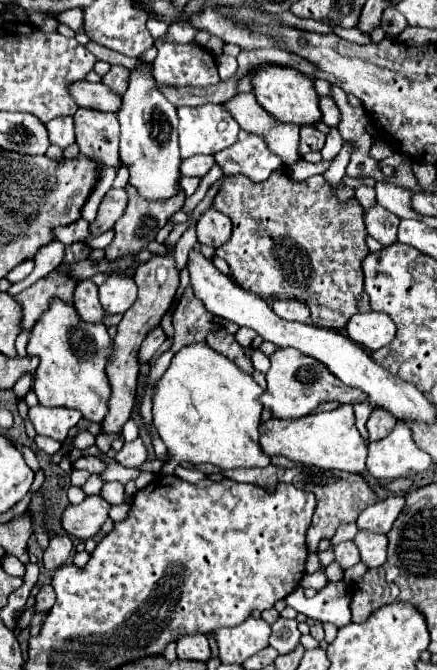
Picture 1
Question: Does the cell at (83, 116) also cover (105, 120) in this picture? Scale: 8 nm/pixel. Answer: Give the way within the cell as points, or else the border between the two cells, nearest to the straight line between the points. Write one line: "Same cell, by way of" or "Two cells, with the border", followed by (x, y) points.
Same cell, by way of (94, 122)

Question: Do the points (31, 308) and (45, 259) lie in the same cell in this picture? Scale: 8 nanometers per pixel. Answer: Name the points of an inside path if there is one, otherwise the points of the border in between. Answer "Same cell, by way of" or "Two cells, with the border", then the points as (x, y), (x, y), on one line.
Two cells, with the border (22, 290), (29, 288), (40, 278), (45, 278), (50, 272), (58, 269)

